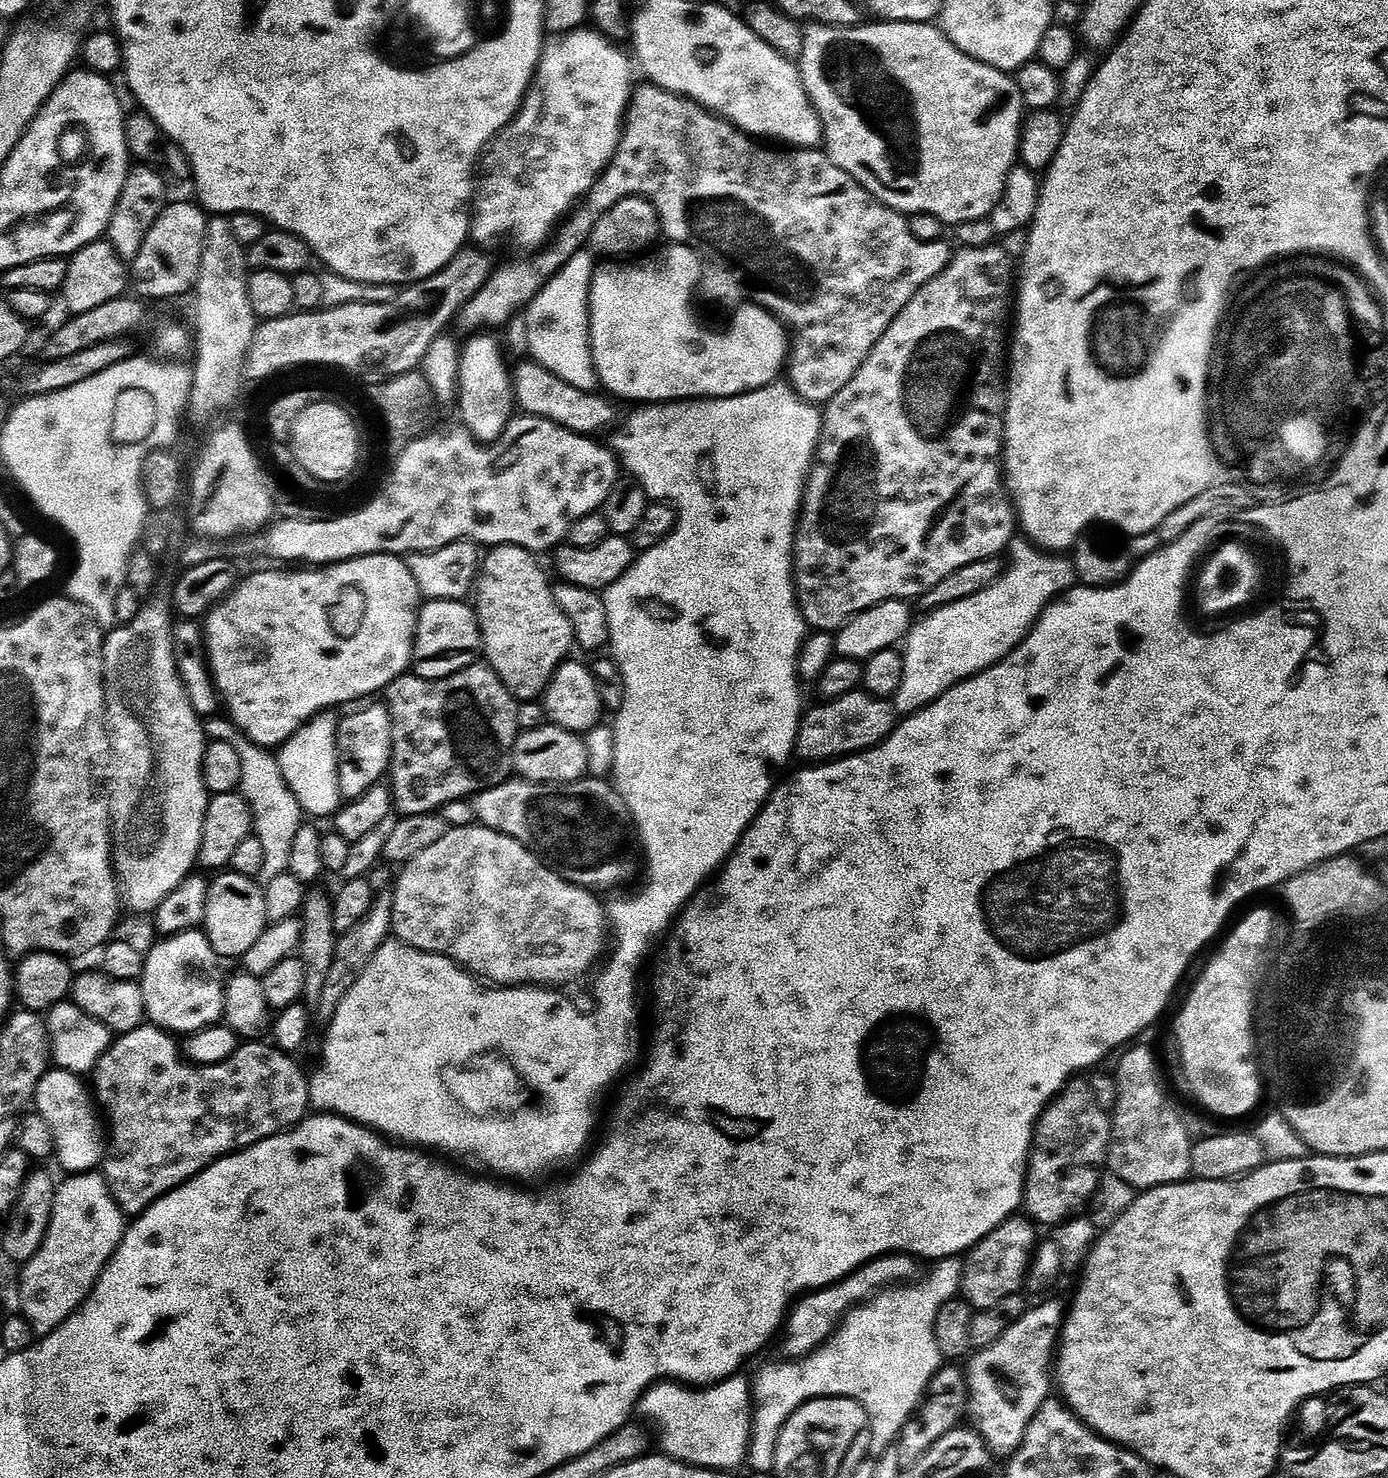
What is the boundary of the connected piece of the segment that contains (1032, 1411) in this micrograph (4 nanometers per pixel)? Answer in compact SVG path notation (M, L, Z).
M1048 1300L1045 1304L1029 1307L1028 1313L994 1342L994 1346L986 1346L979 1349L967 1361L966 1377L968 1383L968 1405L967 1419L976 1433L983 1438L988 1449L995 1452L997 1457L1008 1458L1012 1453L1020 1449L1020 1443L1024 1440L1026 1430L1030 1422L1038 1414L1038 1410L1050 1398L1048 1391L1054 1388L1054 1357L1058 1352L1058 1341L1060 1339L1060 1329L1064 1326L1066 1315L1066 1304L1060 1300Z

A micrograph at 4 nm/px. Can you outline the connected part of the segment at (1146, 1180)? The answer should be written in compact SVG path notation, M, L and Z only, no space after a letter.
M1136 1047L1123 1053L1125 1056L1116 1068L1116 1112L1114 1108L1112 1151L1108 1153L1107 1167L1111 1175L1130 1182L1137 1190L1183 1184L1192 1176L1194 1136L1188 1133L1179 1110L1172 1105L1160 1081L1160 1064L1155 1054L1148 1048Z

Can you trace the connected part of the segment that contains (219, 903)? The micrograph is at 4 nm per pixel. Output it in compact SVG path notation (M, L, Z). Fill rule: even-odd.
M231 870L219 873L217 880L213 879L208 886L208 901L206 902L206 918L202 931L208 936L210 946L218 956L236 956L242 958L258 938L262 938L264 929L270 921L267 916L265 889L251 876L243 876Z

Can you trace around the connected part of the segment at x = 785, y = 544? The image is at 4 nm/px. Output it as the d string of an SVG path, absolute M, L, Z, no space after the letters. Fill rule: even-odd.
M788 382L768 384L741 396L697 398L687 402L656 402L651 406L637 408L640 409L625 422L624 429L622 424L615 433L617 436L610 441L610 447L622 461L627 475L629 472L636 479L633 481L644 489L649 501L671 505L675 509L676 526L660 544L648 551L641 551L632 567L603 593L606 614L610 614L610 652L616 655L616 664L624 675L624 705L614 722L614 783L628 807L631 823L636 823L636 828L640 831L640 840L644 843L645 854L648 855L648 881L637 896L616 900L612 908L610 904L607 909L610 928L614 933L614 947L603 965L604 973L597 978L596 989L592 992L596 999L596 1009L593 1012L583 1012L572 1004L564 1004L563 998L559 996L561 993L547 986L489 986L472 973L465 972L453 960L447 960L445 956L420 952L409 944L389 938L380 947L378 954L374 954L370 966L362 970L358 982L350 986L346 998L342 998L342 1006L338 1006L334 1018L326 1025L328 1037L324 1040L320 1069L311 1073L308 1081L311 1107L321 1113L345 1116L347 1120L362 1124L404 1146L433 1150L449 1157L468 1158L486 1168L501 1172L496 1174L504 1178L540 1176L547 1168L574 1159L587 1146L588 1139L596 1128L596 1111L599 1110L604 1095L615 1086L616 1079L635 1062L636 1055L640 1052L640 1008L636 1005L636 987L640 984L644 959L655 950L660 939L663 941L673 931L676 921L681 919L684 909L696 893L728 863L728 859L740 845L744 831L752 825L761 808L767 804L778 783L776 771L788 759L793 759L802 719L802 680L797 673L797 660L810 629L800 613L800 601L796 598L794 557L800 509L804 506L804 493L824 430L821 409L804 401Z

